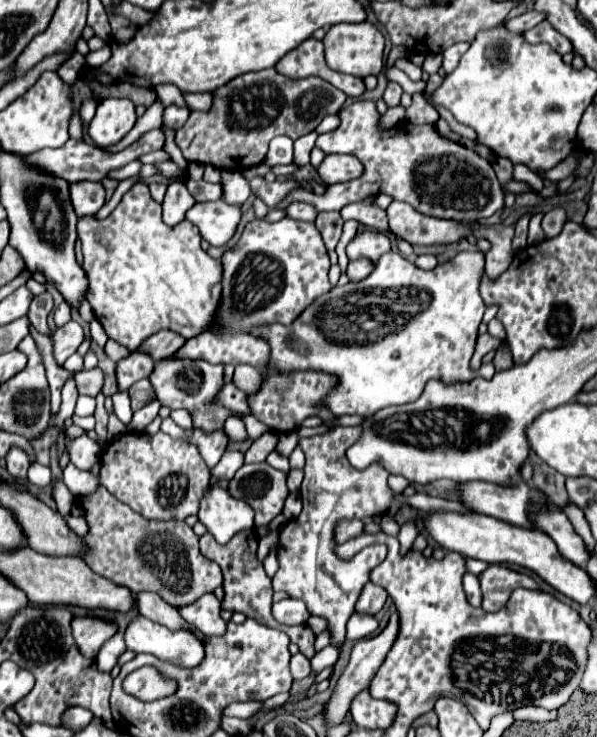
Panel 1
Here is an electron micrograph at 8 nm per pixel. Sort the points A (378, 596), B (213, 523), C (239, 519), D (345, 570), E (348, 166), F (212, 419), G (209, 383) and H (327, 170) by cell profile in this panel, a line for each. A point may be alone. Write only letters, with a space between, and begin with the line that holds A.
A
B C
D
E H
F G

